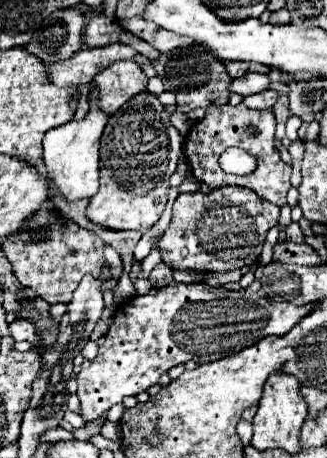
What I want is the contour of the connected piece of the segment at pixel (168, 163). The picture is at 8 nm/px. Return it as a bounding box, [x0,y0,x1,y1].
[87,93,185,231]

